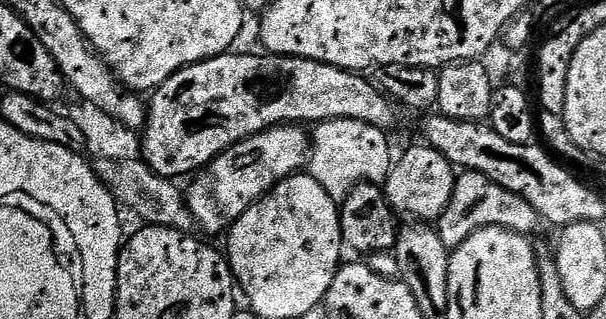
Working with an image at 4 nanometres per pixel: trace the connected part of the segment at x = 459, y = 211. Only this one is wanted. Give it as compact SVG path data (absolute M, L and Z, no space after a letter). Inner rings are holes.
M463 171L458 174L453 183L453 195L449 195L449 203L437 222L437 230L441 242L447 249L453 251L469 235L481 231L485 227L501 227L514 233L532 235L541 226L539 212L532 205L525 203L521 195L513 195L513 191L505 191L493 179L481 175L477 171Z

